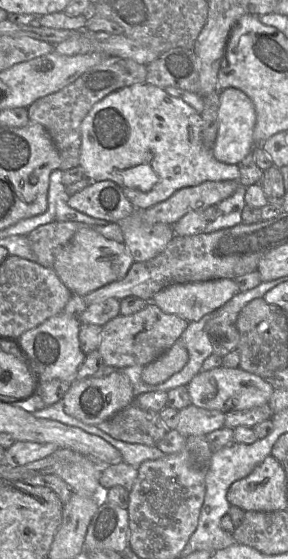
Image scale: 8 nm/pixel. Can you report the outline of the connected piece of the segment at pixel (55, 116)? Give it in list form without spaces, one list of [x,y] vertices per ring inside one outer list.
[[[106,57],[67,87],[36,100],[27,108],[30,122],[41,124],[52,138],[60,155],[61,171],[79,166],[81,123],[90,109],[112,92],[146,82],[146,76],[147,67],[143,64],[127,58]]]

